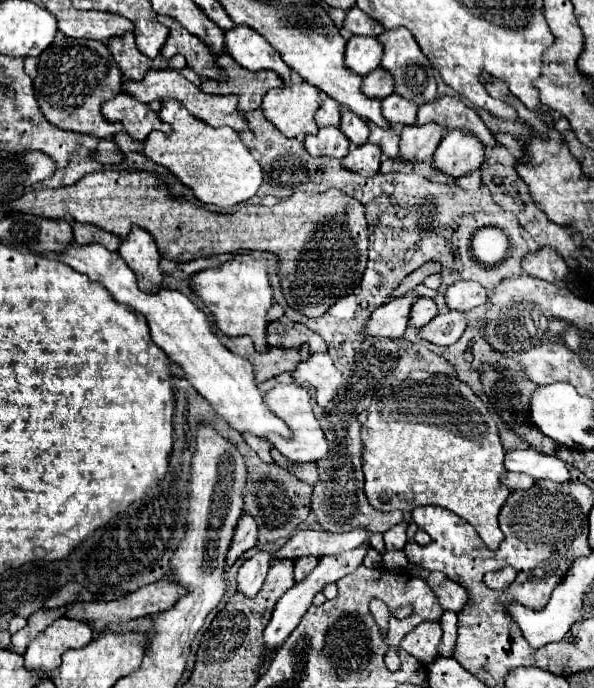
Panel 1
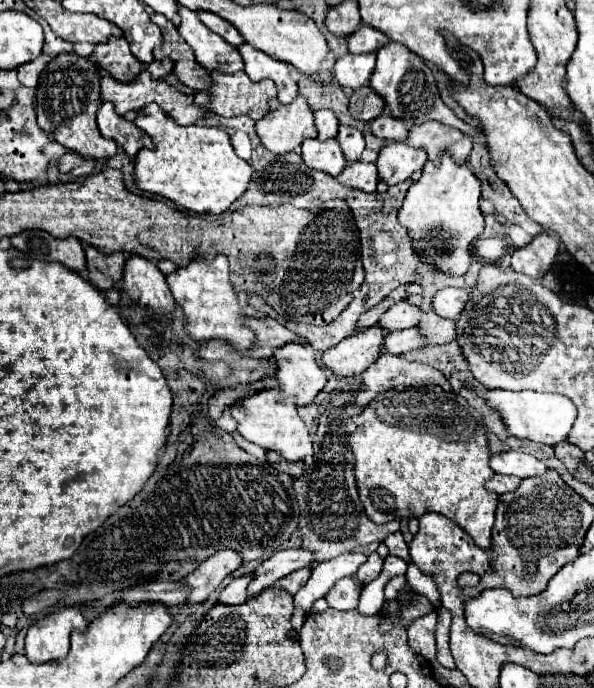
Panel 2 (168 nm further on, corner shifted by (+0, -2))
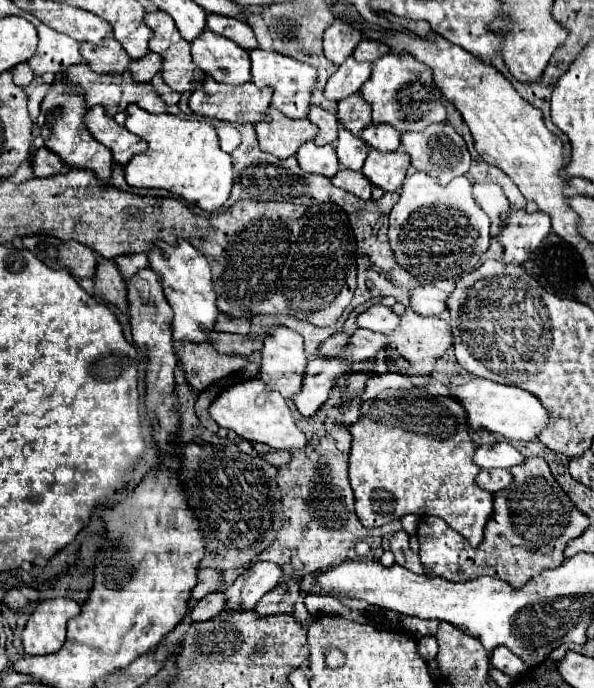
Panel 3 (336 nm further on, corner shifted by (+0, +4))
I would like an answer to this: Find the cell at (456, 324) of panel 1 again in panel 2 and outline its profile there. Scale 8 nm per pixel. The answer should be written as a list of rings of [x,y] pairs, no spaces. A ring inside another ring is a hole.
[[[418,326],[414,328],[408,328],[408,330],[396,330],[396,332],[390,332],[386,336],[386,350],[382,350],[384,354],[390,352],[390,354],[404,354],[404,352],[410,352],[414,348],[420,348],[426,344],[426,336],[422,334],[422,330]]]

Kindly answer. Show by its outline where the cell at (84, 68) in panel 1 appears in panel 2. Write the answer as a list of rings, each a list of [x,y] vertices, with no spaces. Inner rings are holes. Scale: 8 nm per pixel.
[[[62,52],[54,56],[40,74],[36,90],[36,114],[38,124],[46,134],[50,134],[52,140],[78,152],[80,156],[108,160],[118,152],[118,144],[104,138],[96,126],[96,112],[102,106],[100,72],[100,66],[94,64],[90,56],[80,56],[76,52]]]

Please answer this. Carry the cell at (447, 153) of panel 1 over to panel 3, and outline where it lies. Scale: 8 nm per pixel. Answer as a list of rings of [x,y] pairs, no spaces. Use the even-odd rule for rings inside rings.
[[[416,172],[404,180],[400,200],[392,208],[390,228],[388,228],[388,242],[396,256],[396,262],[410,272],[412,276],[420,278],[422,282],[438,282],[438,280],[458,280],[460,276],[472,272],[482,254],[488,250],[490,244],[490,218],[486,212],[474,202],[472,198],[472,184],[466,176],[454,178],[448,186],[440,186],[434,178],[426,176],[424,172]]]

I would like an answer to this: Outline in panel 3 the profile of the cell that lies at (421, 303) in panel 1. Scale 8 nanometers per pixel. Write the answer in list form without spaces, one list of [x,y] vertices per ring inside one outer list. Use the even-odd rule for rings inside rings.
[[[372,304],[368,310],[364,310],[362,314],[358,314],[358,328],[366,328],[372,332],[380,332],[380,334],[390,334],[396,326],[398,326],[400,316],[394,314],[390,308],[382,306],[382,304]]]

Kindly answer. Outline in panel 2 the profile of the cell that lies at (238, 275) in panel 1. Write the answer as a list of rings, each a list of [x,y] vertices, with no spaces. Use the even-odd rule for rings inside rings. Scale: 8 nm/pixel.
[[[218,254],[212,262],[194,260],[186,268],[178,268],[168,276],[168,286],[184,310],[186,330],[194,340],[226,338],[242,352],[256,344],[256,334],[246,326],[246,314],[242,314],[244,298],[234,290],[228,278],[228,260],[222,254]]]

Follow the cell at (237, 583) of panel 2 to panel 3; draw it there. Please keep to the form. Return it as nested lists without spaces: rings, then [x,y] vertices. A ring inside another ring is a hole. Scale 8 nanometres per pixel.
[[[212,592],[206,598],[202,598],[194,610],[190,612],[190,620],[192,622],[204,622],[204,620],[212,620],[214,616],[218,616],[218,612],[222,610],[222,592]]]

